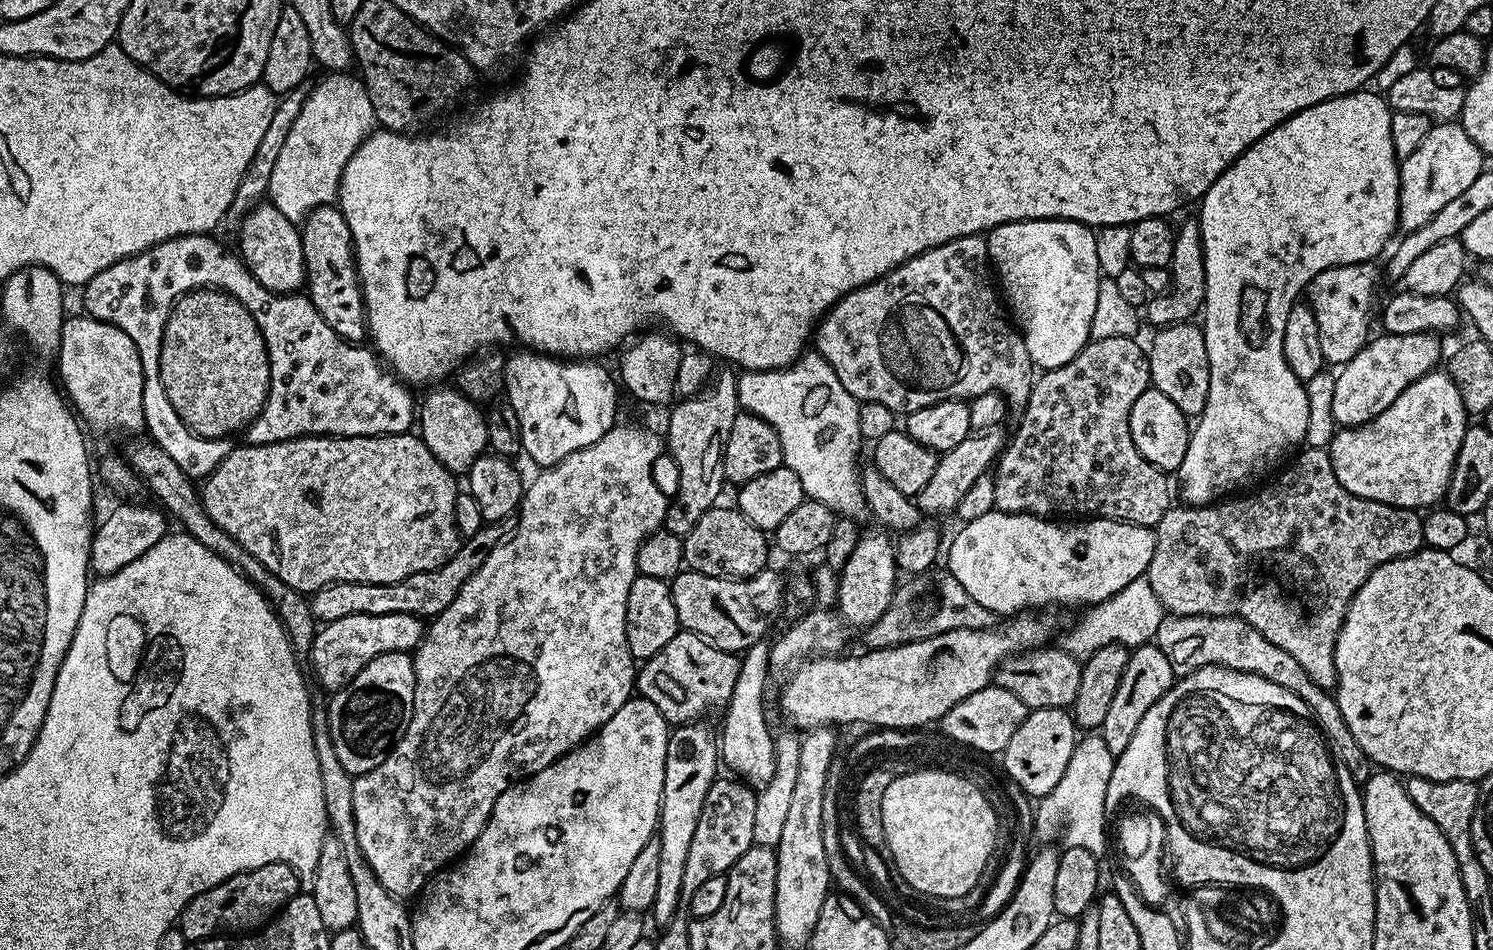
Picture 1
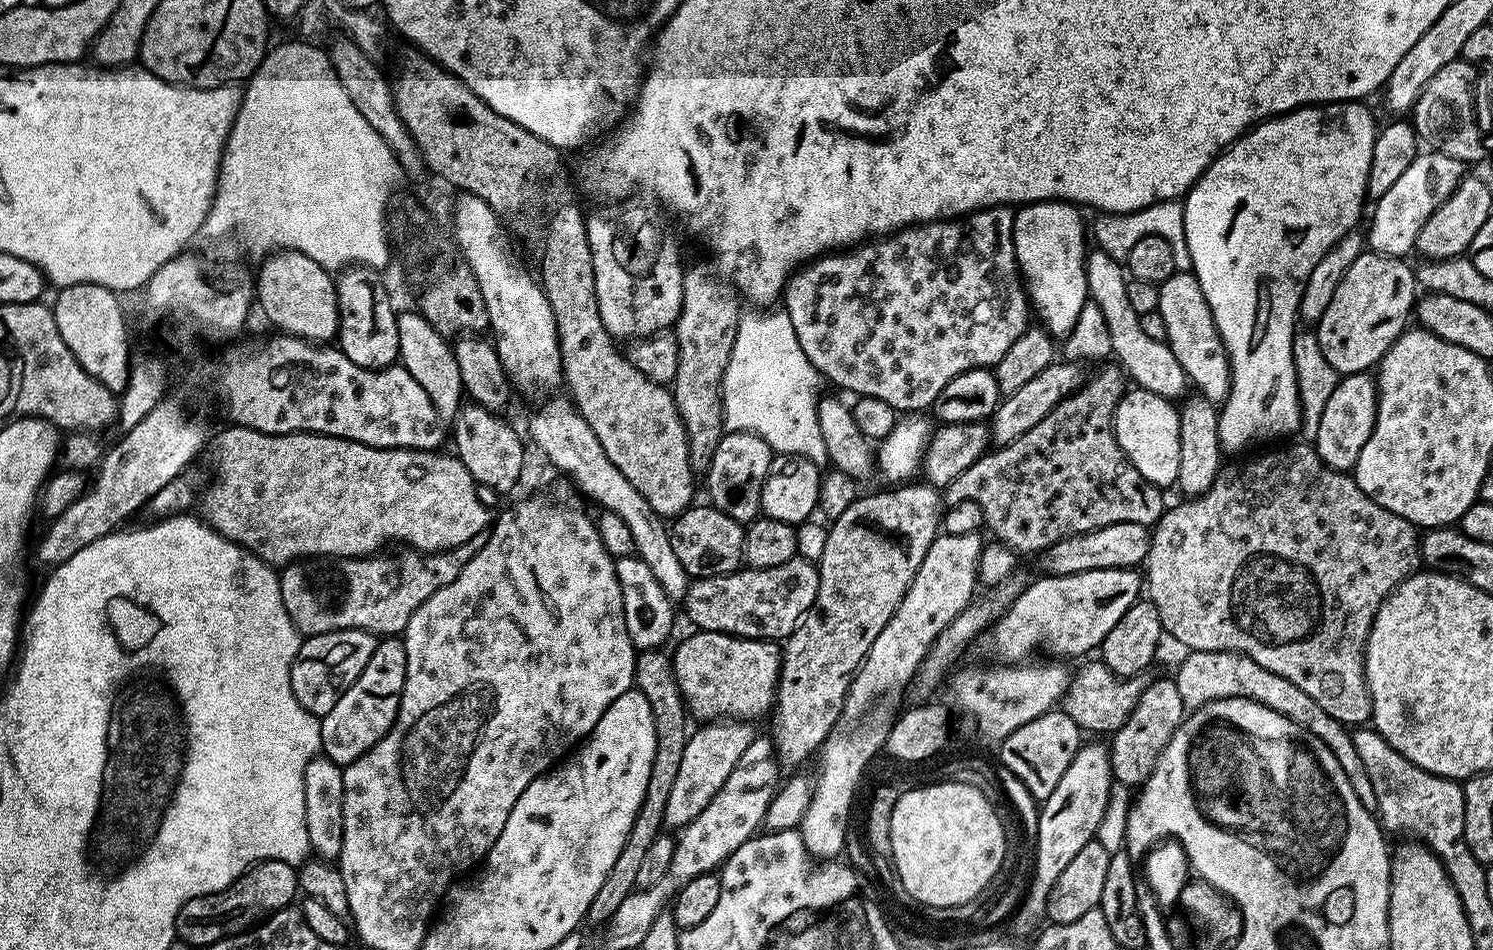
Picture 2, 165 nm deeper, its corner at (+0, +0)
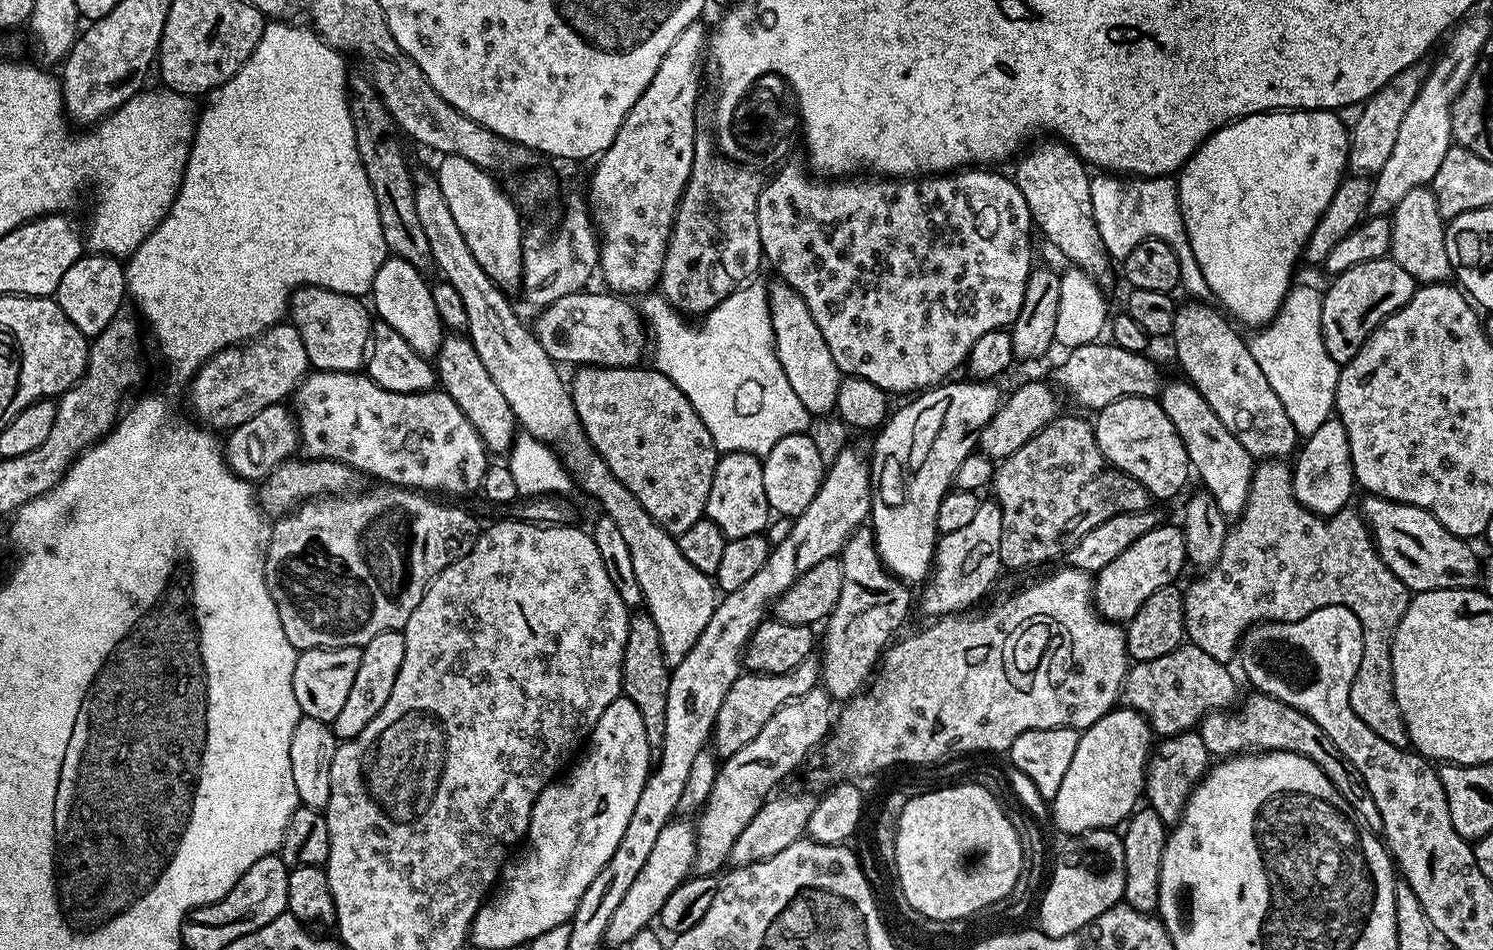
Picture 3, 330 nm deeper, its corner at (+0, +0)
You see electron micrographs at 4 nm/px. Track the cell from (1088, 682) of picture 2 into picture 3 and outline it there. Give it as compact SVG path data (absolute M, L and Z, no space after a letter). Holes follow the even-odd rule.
M1188 642L1175 648L1170 654L1162 654L1162 658L1135 661L1129 667L1128 677L1124 680L1122 700L1127 707L1143 714L1157 737L1179 736L1182 732L1193 731L1209 712L1228 710L1237 703L1236 680L1228 673L1228 667L1227 663L1210 658L1206 650Z

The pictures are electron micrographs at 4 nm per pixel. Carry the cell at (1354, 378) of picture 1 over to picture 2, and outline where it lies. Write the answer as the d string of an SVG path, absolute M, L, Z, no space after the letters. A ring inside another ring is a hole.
M1368 372L1337 379L1334 394L1330 394L1326 401L1326 410L1322 410L1322 422L1318 422L1318 434L1314 441L1315 450L1326 466L1339 472L1355 469L1358 454L1362 446L1366 446L1376 425L1377 399L1376 382Z

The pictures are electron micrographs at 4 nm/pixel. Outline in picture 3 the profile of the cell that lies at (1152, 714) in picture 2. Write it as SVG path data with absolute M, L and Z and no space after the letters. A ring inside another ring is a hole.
M1199 731L1169 736L1155 745L1144 778L1144 796L1153 810L1163 818L1165 825L1175 825L1179 820L1188 805L1188 797L1192 795L1193 788L1204 779L1209 767L1210 753L1206 750L1206 742L1202 742Z

